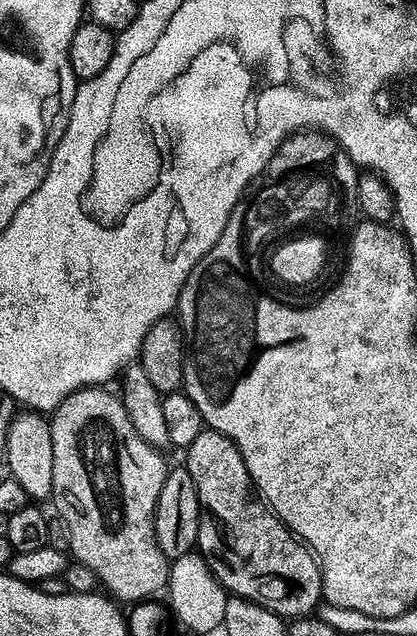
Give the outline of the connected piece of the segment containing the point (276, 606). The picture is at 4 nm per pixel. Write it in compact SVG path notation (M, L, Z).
M205 427L204 431L198 434L198 438L190 442L186 456L186 467L190 478L194 478L194 486L198 490L200 506L203 509L196 539L198 552L204 557L217 582L228 594L263 604L266 610L278 617L313 615L319 609L324 595L320 566L308 545L297 540L263 499L258 498L238 446L234 446L234 442L226 438L226 434Z

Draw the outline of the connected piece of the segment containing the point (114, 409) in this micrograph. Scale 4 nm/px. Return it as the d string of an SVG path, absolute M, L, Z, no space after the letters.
M85 386L79 388L76 392L72 392L62 401L55 412L51 413L50 425L52 431L53 442L53 490L50 497L51 503L56 503L55 511L66 522L66 526L70 526L70 546L72 547L71 555L77 561L94 570L99 583L107 591L111 593L117 601L130 600L129 602L147 601L149 598L155 597L155 592L165 587L168 582L168 571L170 561L164 556L156 544L156 531L154 530L154 518L156 517L156 503L158 502L158 494L162 494L162 482L166 475L166 467L164 468L164 460L159 451L153 448L151 444L146 443L138 434L138 430L134 430L134 426L130 422L130 418L124 409L124 402L120 399L115 391L107 392L109 389L104 386Z

